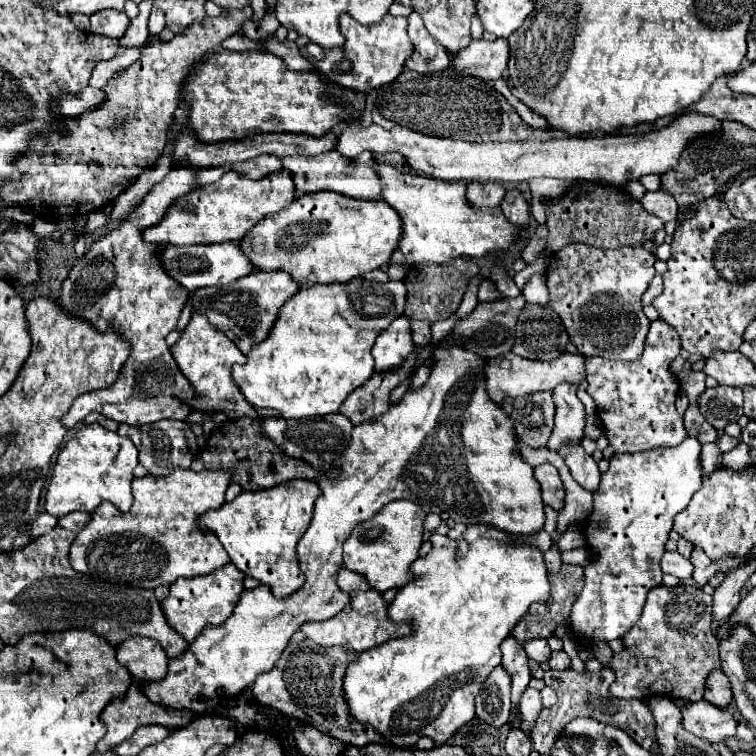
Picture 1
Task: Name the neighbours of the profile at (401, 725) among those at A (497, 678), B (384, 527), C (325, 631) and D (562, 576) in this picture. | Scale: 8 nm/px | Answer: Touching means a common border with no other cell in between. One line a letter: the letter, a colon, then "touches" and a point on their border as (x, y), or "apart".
A: touches (479, 691)
B: touches (412, 573)
C: touches (395, 637)
D: touches (534, 603)

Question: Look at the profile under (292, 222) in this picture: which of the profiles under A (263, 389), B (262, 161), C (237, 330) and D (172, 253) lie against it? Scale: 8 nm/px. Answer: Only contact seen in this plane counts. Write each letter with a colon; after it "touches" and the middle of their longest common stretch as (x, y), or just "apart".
A: touches (331, 283)
B: apart
C: touches (284, 271)
D: touches (248, 256)

